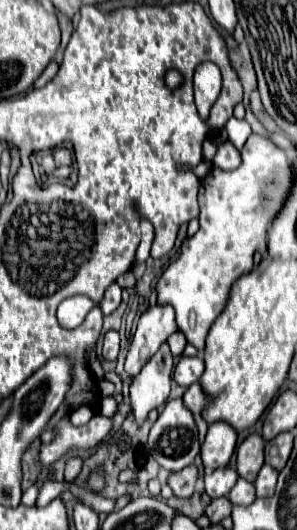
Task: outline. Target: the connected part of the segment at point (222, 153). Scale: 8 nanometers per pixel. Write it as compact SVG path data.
M226 140L217 146L212 163L214 166L219 166L221 170L233 170L241 164L240 151L229 140Z

